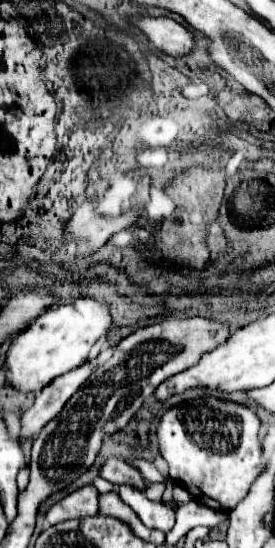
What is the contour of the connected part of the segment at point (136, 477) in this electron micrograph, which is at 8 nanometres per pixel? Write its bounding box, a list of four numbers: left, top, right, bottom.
[100,458,144,490]

